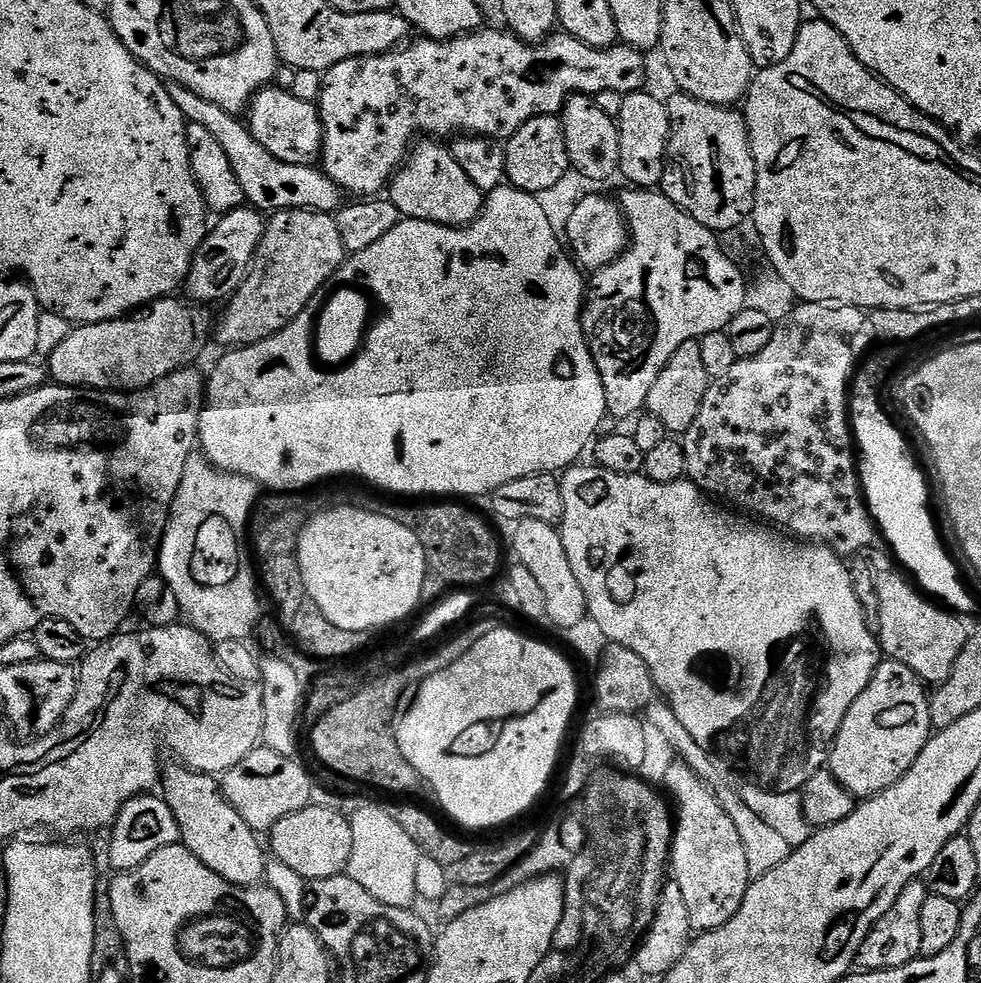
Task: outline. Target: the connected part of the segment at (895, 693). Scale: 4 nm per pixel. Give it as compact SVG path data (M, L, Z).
M881 659L870 686L858 694L858 702L850 706L845 721L836 733L830 749L830 771L850 795L871 798L894 786L914 766L918 754L933 735L930 718L930 696L925 685L906 666L897 660Z

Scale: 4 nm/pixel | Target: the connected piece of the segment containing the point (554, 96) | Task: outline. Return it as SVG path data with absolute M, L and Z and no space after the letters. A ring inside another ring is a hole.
M485 27L479 32L469 32L466 36L455 36L452 40L420 38L417 39L417 44L409 43L399 50L383 52L380 56L362 56L359 60L338 62L338 66L334 66L323 73L324 81L322 82L322 90L318 101L322 126L324 127L322 170L338 185L341 193L348 194L348 192L353 192L353 197L356 198L379 197L387 189L392 177L400 171L402 165L407 161L410 149L417 138L423 136L428 138L444 138L440 136L448 136L447 138L452 138L457 134L467 134L469 136L491 138L496 142L504 142L507 141L509 136L514 135L530 118L557 115L563 109L566 101L577 94L595 98L602 90L614 90L615 92L627 94L641 91L645 87L644 79L648 76L648 64L644 61L645 53L641 49L631 48L629 44L620 42L611 48L595 48L594 46L586 46L586 42L567 34L553 34L546 40L532 43L521 40L519 36L511 31L503 30L504 32L499 32L496 28L487 28Z

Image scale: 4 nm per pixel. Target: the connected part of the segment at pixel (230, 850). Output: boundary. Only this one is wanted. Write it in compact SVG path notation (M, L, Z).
M172 762L172 765L165 767L162 772L162 788L164 792L162 798L170 806L174 814L174 822L178 822L180 831L180 843L194 854L194 858L201 860L214 874L226 878L226 882L237 884L240 888L251 888L259 885L265 879L266 848L260 845L261 837L246 822L242 822L242 817L234 806L224 796L224 789L221 781L216 780L207 771L196 772L179 762Z

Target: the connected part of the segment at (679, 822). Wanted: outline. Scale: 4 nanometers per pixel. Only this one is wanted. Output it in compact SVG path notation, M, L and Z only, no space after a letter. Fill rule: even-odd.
M675 767L664 776L664 784L668 787L667 795L674 801L675 833L672 837L670 855L671 879L678 886L678 890L682 890L686 910L690 913L690 926L697 933L709 932L730 922L730 918L738 914L738 906L742 906L742 898L746 898L746 890L750 883L746 866L746 849L742 847L742 837L738 835L738 826L730 822L730 814L726 814L724 807L716 801L711 788L701 780L693 768Z

